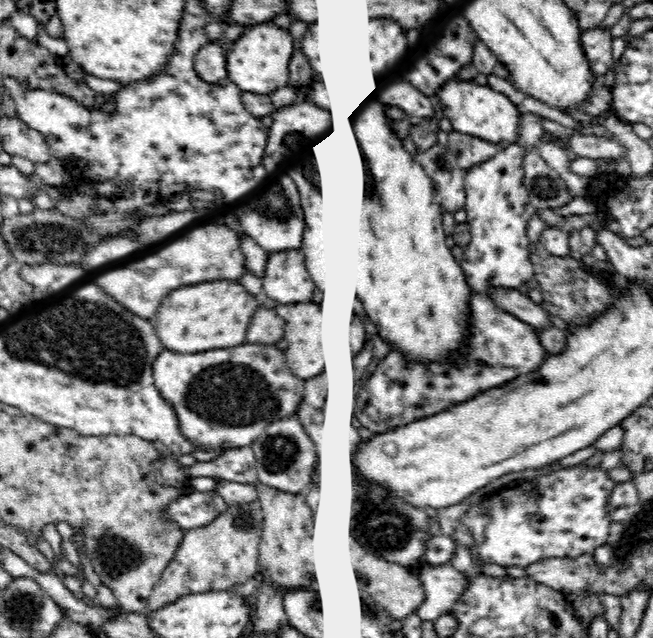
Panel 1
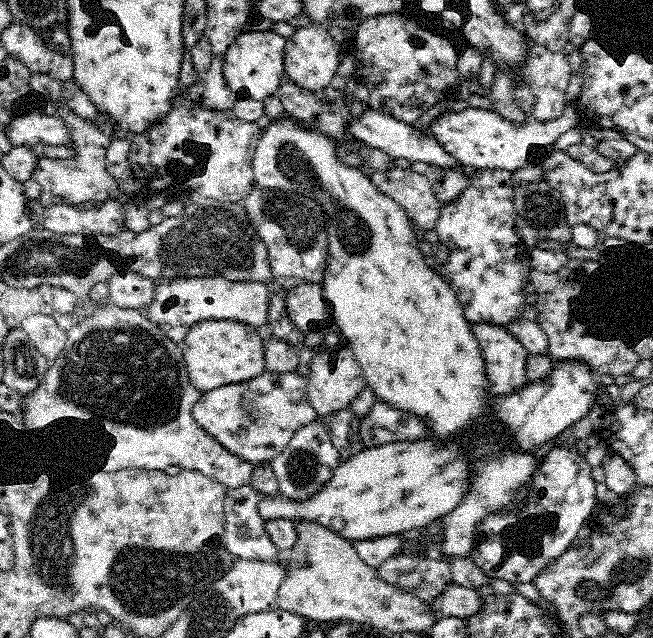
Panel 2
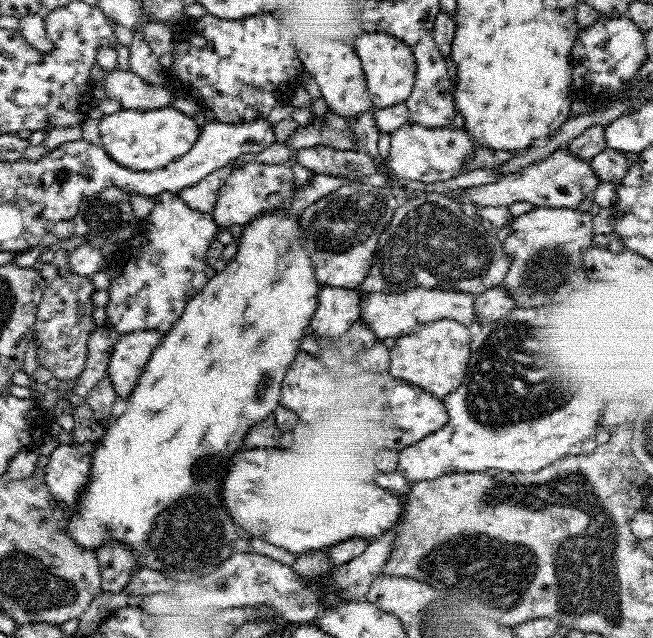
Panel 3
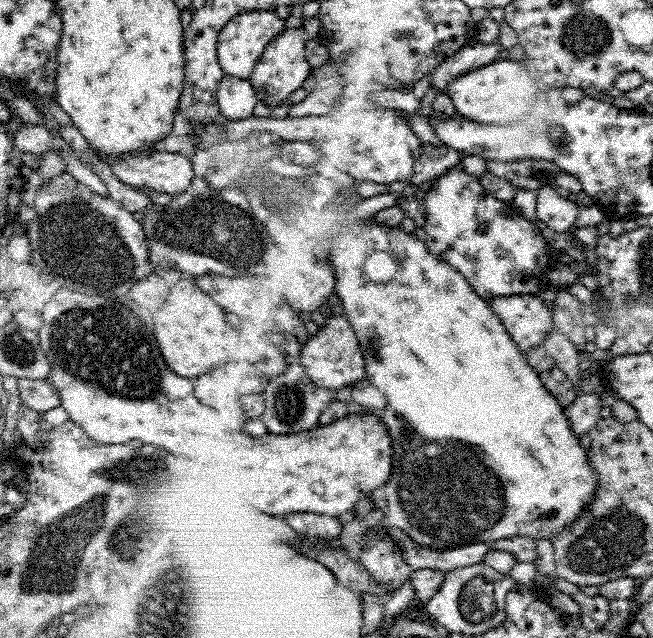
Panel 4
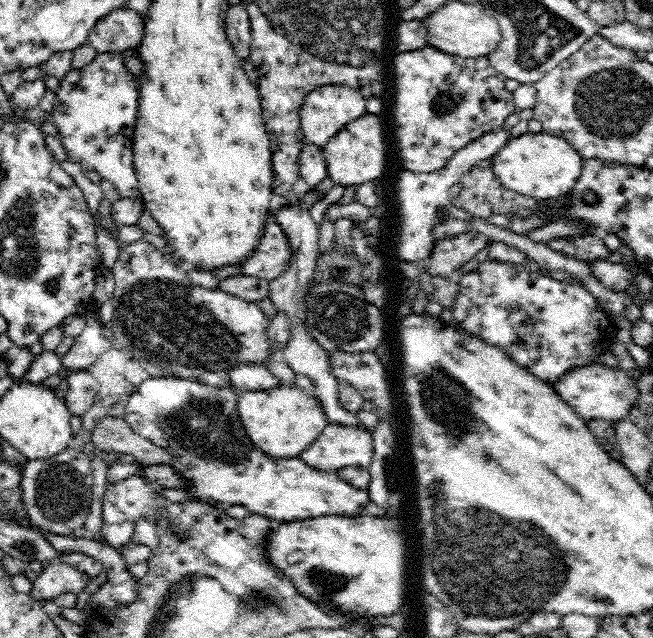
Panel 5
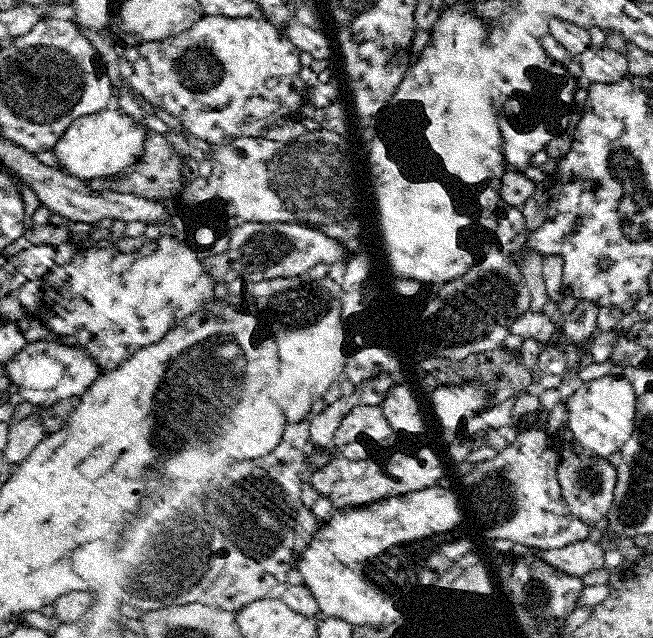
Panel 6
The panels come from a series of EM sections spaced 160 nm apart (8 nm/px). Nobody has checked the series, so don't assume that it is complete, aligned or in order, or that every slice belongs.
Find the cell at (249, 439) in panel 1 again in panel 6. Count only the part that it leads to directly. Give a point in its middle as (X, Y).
(365, 424)

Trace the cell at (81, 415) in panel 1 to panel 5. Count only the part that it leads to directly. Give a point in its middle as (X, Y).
(197, 423)

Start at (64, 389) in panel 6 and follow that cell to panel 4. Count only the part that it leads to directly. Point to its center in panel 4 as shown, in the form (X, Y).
(527, 319)

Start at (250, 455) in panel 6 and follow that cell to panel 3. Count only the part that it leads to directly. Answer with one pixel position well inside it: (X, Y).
(308, 389)

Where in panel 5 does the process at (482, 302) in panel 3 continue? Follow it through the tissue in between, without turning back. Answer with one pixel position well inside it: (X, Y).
(245, 377)

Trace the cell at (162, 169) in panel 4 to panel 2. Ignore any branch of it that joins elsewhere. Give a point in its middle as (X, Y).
(85, 180)

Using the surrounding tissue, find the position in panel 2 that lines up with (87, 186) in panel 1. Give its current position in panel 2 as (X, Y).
(96, 203)

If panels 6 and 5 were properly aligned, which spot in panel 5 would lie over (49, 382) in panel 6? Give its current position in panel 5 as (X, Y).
(620, 404)

